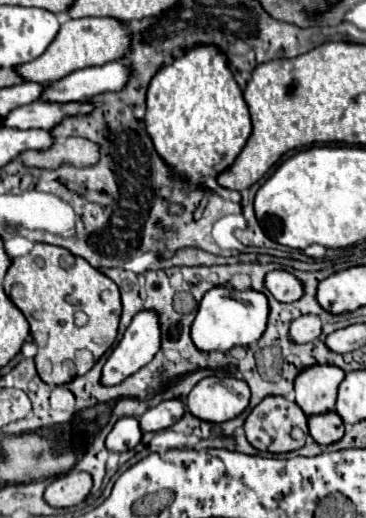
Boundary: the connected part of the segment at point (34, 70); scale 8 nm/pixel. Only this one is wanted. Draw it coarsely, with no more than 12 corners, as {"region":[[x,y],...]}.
{"region":[[69,18],[45,54],[17,68],[27,82],[121,60],[115,18]]}

